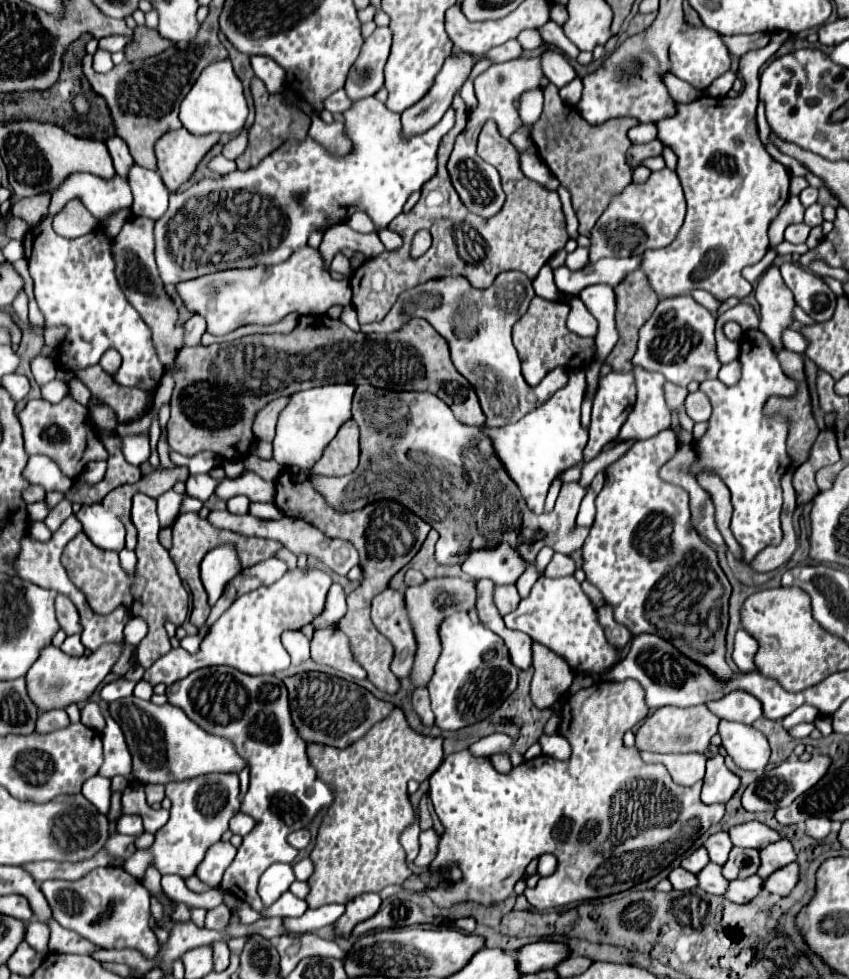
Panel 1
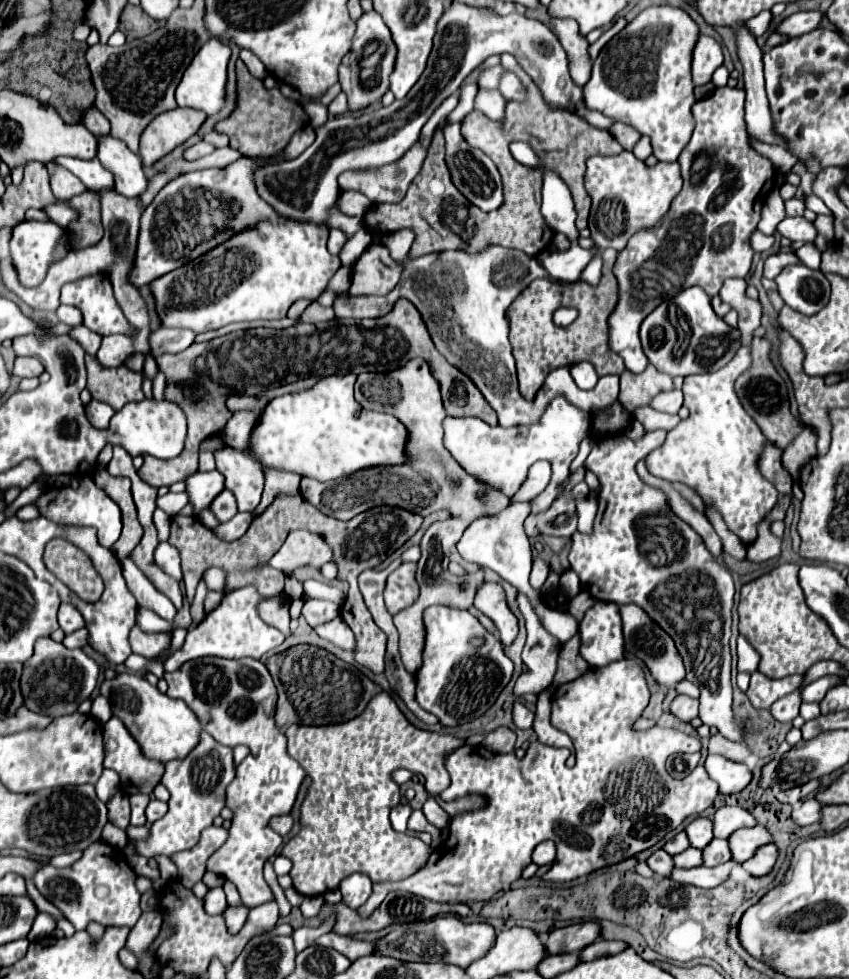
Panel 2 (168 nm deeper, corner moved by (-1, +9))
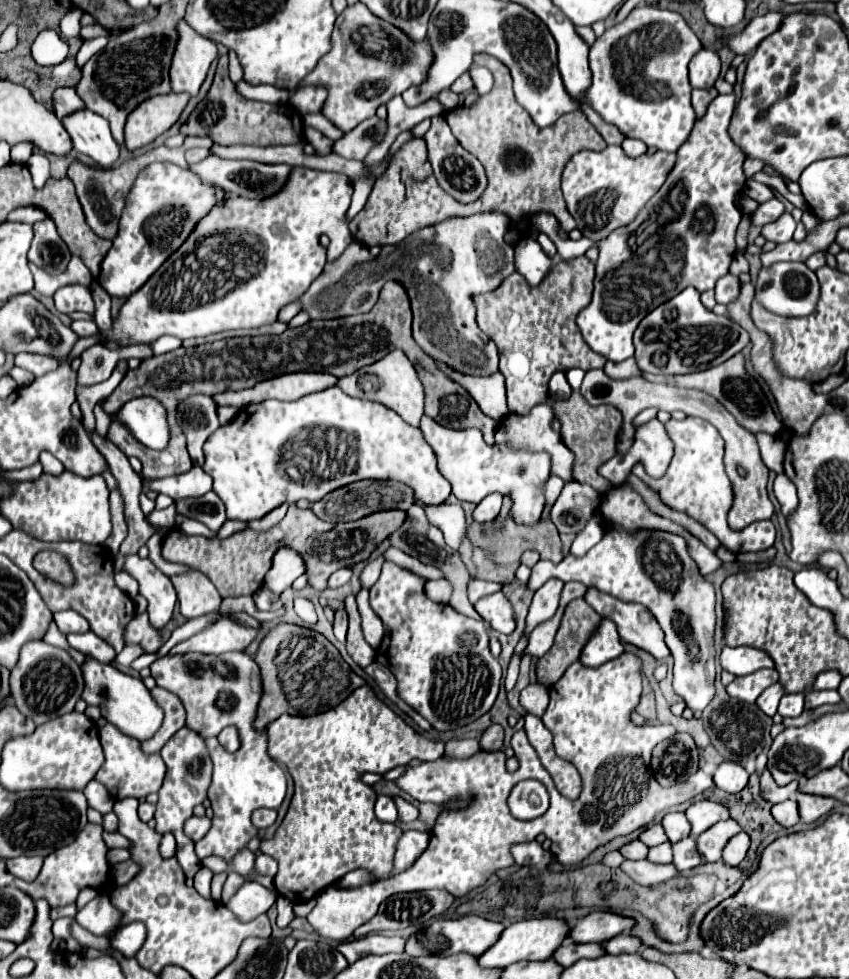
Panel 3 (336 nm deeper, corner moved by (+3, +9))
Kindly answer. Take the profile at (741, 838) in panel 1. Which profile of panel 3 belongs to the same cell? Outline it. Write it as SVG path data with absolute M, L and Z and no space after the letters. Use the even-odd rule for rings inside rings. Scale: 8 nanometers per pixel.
M696 801L686 809L686 819L690 821L692 833L698 835L702 831L706 831L708 827L712 827L714 823L728 819L728 809L724 805L718 805L714 801Z

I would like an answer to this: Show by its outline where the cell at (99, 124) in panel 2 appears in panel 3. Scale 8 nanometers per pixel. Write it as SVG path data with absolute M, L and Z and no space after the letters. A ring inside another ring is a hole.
M58 87L52 95L52 101L54 101L54 113L60 119L62 119L62 115L68 115L68 113L84 107L82 99L76 95L76 91L72 87Z

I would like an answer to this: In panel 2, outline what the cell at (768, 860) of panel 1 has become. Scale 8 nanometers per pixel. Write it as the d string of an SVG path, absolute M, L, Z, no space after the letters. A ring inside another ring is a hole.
M756 825L750 829L740 829L728 841L730 841L732 859L736 859L738 863L744 863L746 859L750 859L750 855L754 855L754 851L758 851L758 847L762 847L762 843L774 843L770 839L770 831L766 831L766 827L762 827L762 825Z

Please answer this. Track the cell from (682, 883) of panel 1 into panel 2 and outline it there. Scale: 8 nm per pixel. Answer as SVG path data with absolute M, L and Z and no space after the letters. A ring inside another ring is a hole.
M658 849L646 863L650 865L650 869L652 869L658 877L668 877L668 875L672 875L672 871L674 871L674 861L672 861L672 857L670 857L666 851L662 851L662 849Z

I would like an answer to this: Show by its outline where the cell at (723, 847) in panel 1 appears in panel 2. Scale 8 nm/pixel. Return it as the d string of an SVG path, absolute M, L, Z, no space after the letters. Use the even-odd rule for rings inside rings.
M698 817L696 821L692 821L692 823L686 827L686 833L688 833L688 839L690 839L692 847L696 847L696 849L706 847L706 843L710 843L710 839L714 839L712 823L710 823L710 819L706 819L706 817Z

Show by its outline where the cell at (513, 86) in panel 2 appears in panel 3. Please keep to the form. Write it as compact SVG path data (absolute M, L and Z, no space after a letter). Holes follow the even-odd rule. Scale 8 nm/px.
M472 65L472 67L468 69L468 73L470 73L470 79L472 79L474 89L476 89L478 93L488 93L488 91L492 89L494 77L492 77L492 73L490 73L488 69L478 67L478 65Z

